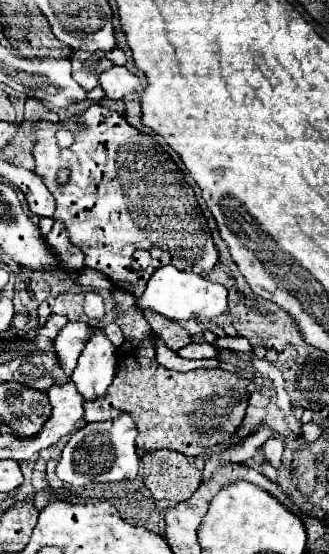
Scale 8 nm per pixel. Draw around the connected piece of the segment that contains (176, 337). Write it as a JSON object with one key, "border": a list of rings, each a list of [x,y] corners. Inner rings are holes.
{"border":[[[147,310],[145,316],[149,316],[151,330],[157,332],[169,344],[169,348],[173,352],[177,352],[179,348],[183,348],[191,342],[191,336],[187,334],[187,330],[181,324],[177,324],[173,320],[167,320],[165,316],[159,316],[157,312],[151,312],[151,310]]]}

